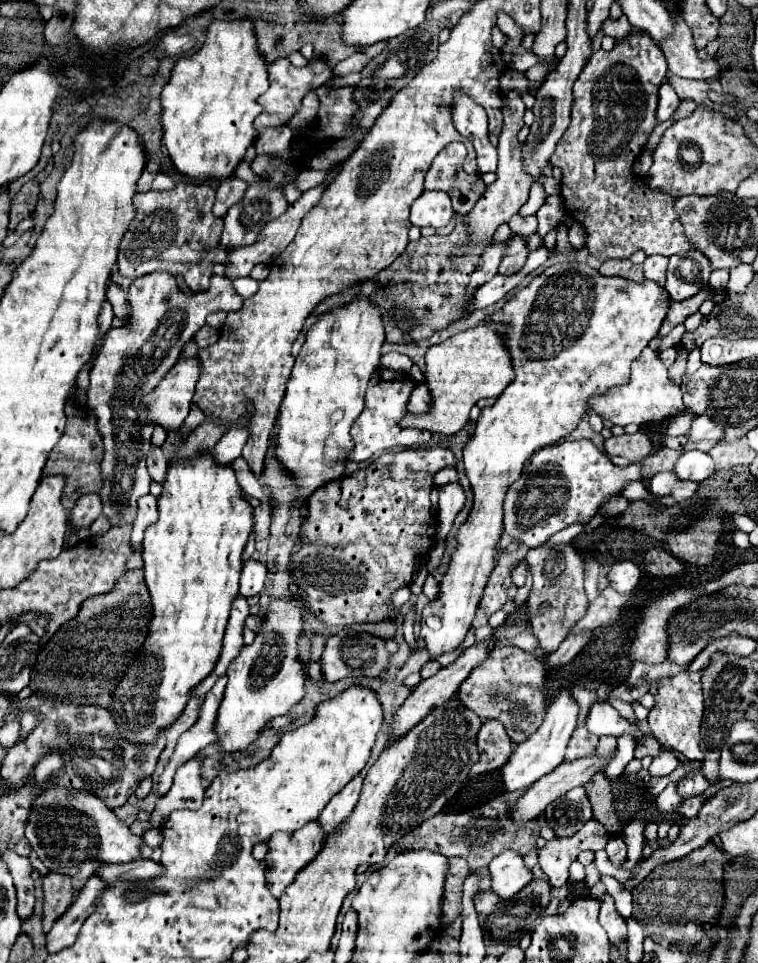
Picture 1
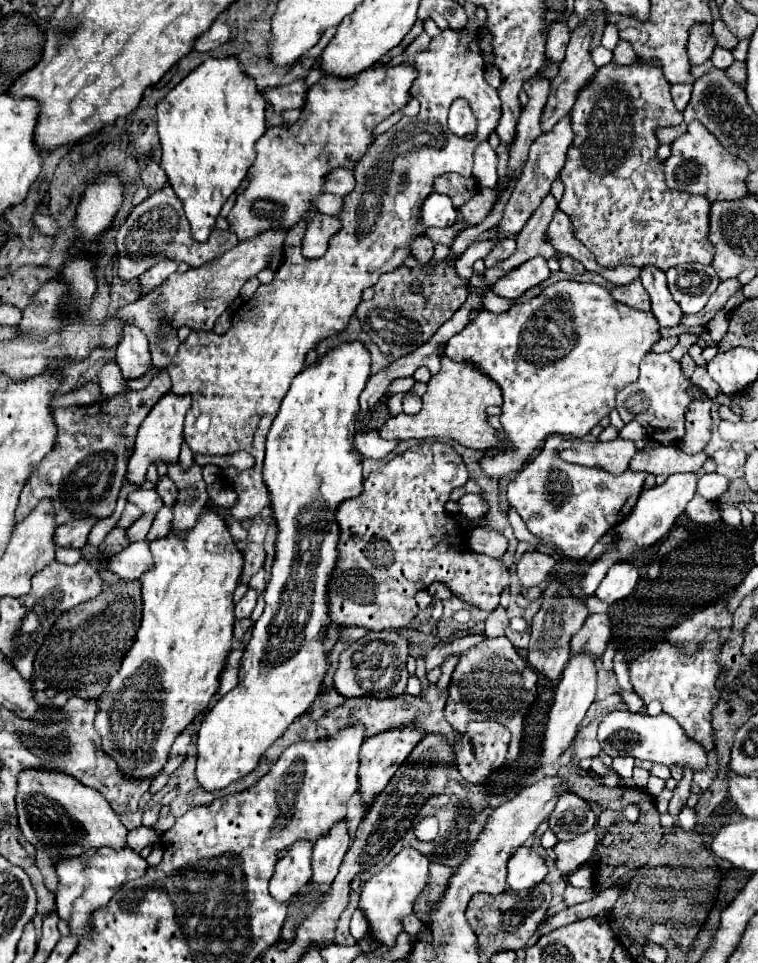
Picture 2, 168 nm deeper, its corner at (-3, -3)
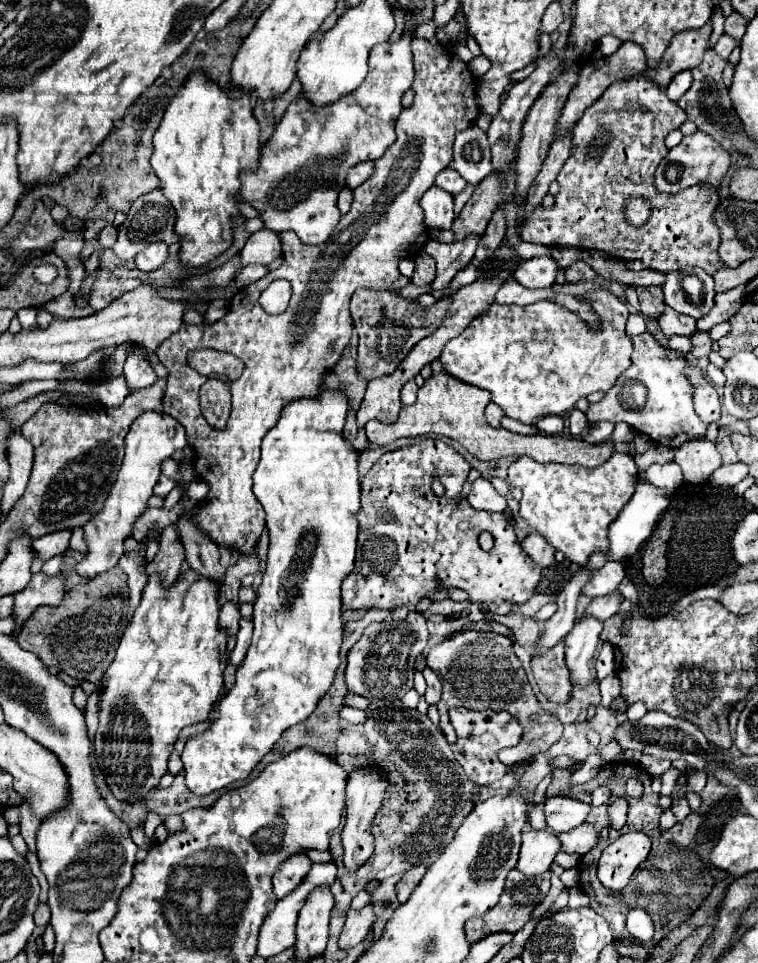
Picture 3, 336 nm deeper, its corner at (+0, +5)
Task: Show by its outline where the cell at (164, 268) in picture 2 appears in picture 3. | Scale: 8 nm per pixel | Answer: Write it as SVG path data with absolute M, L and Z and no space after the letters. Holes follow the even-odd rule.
M151 244L145 252L141 252L141 256L137 256L135 264L139 270L143 272L151 272L157 270L159 266L163 266L169 260L169 246L167 244Z

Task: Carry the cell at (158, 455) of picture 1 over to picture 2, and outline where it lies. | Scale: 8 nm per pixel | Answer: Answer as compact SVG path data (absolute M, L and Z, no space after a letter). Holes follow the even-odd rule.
M162 476L160 478L160 482L156 486L156 492L162 496L162 500L164 500L164 504L168 508L174 508L176 498L178 498L178 488L176 488L176 484L168 476Z

